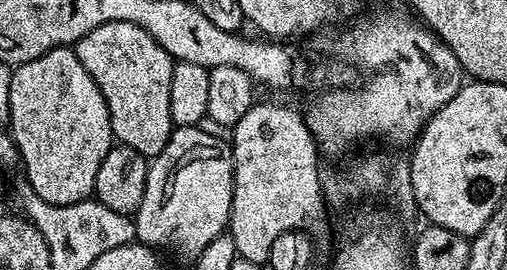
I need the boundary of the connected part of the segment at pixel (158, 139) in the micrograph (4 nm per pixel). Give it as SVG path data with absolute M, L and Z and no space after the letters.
M126 21L98 25L98 29L86 33L86 37L74 44L74 50L78 61L82 61L82 69L86 69L90 77L94 77L94 85L98 85L110 109L113 140L130 149L138 149L138 153L149 157L162 153L174 130L170 117L170 77L174 62L172 56L166 53L166 49L162 49L162 45L146 29Z

